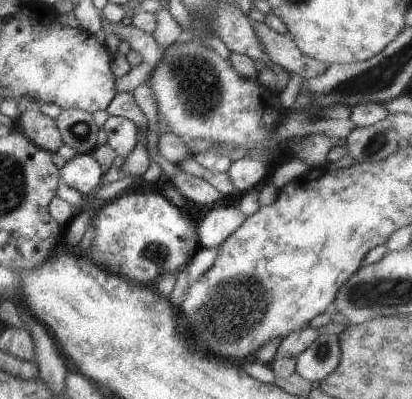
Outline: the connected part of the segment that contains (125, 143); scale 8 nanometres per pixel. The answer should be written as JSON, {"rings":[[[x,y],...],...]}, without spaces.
{"rings":[[[109,116],[103,129],[107,135],[107,143],[110,143],[118,157],[128,157],[138,143],[139,129],[126,117]]]}

